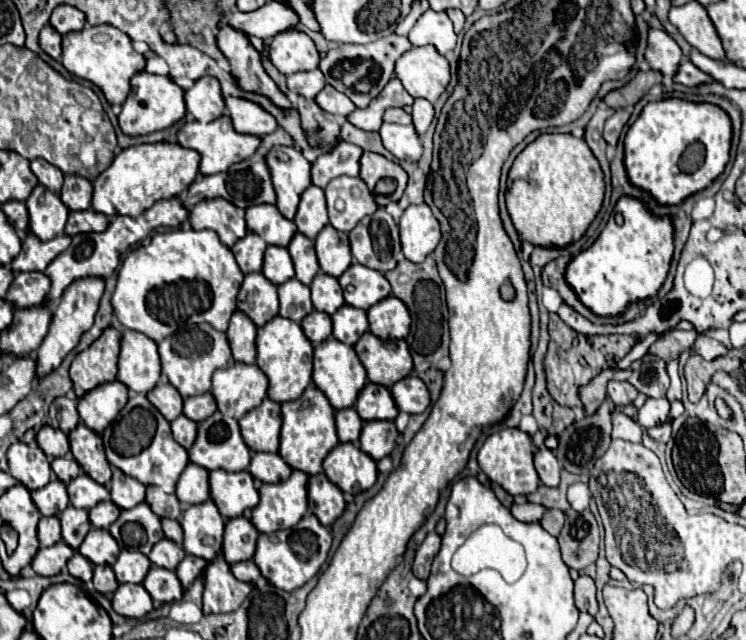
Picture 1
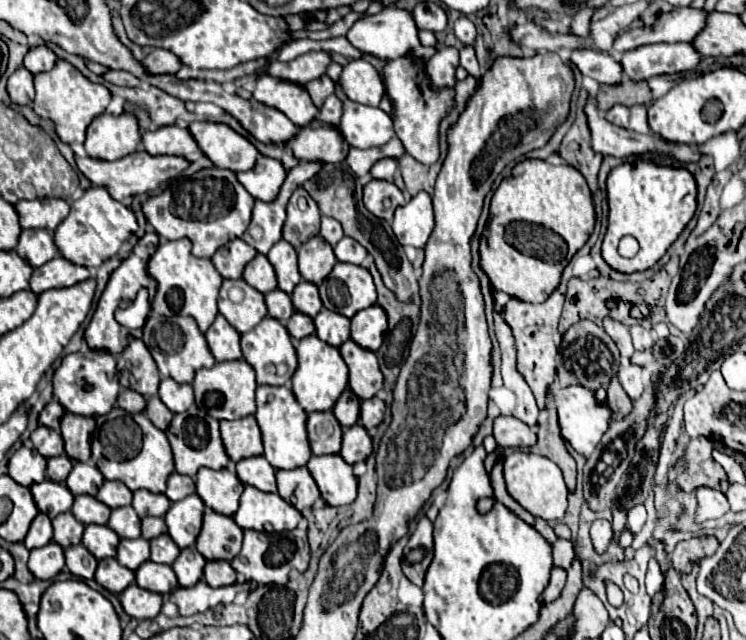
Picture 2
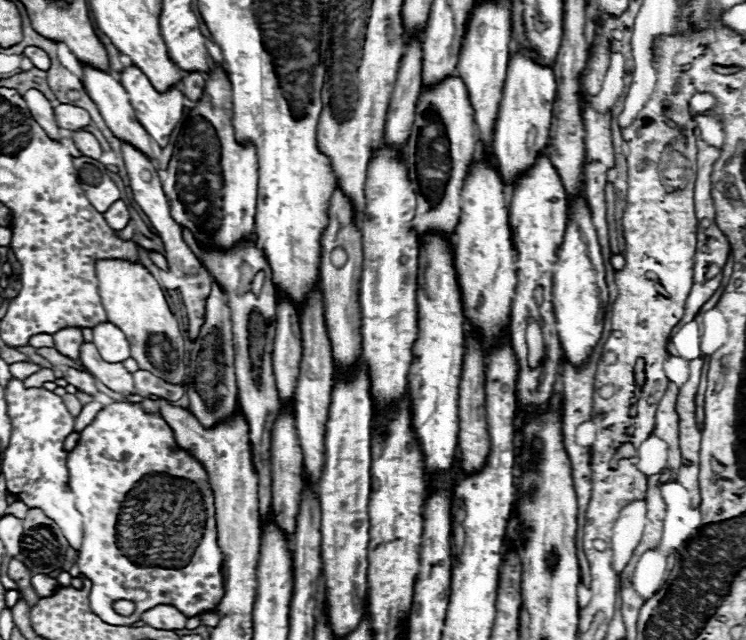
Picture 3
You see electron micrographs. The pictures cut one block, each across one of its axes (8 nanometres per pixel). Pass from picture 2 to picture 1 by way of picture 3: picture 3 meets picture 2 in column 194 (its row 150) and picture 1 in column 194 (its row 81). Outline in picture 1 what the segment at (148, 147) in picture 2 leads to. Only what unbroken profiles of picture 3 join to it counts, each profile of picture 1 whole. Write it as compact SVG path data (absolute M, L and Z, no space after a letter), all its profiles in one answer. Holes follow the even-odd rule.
M200 78L184 96L188 114L192 114L200 122L210 122L226 112L226 104L222 98L222 88L216 78Z

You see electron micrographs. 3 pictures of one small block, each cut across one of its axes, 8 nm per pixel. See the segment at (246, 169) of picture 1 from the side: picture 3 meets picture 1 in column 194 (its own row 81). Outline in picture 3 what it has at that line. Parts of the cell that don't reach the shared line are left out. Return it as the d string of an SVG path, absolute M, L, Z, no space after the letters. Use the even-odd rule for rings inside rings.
M188 72L182 82L180 82L180 90L188 100L198 100L202 96L202 88L204 88L204 74L202 72Z

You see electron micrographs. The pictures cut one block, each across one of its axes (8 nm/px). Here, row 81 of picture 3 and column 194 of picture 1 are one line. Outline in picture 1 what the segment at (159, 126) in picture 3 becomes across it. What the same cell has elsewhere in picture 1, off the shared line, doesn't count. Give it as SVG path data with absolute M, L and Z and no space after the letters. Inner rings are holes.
M230 116L216 118L214 122L208 122L208 124L204 124L204 122L186 122L178 132L178 144L182 144L184 148L194 148L202 154L200 172L206 174L206 176L224 172L232 164L250 158L258 150L260 142L262 142L262 138L254 138L252 134L238 134L234 130L234 126L230 126Z

